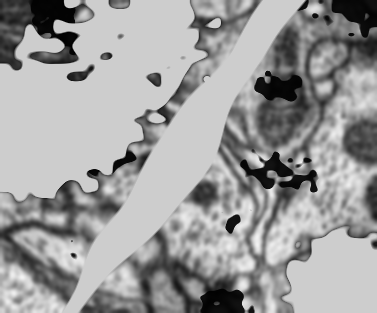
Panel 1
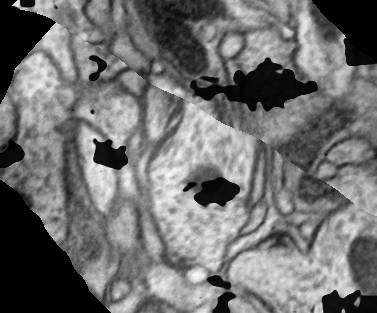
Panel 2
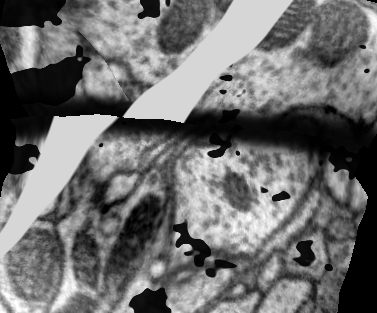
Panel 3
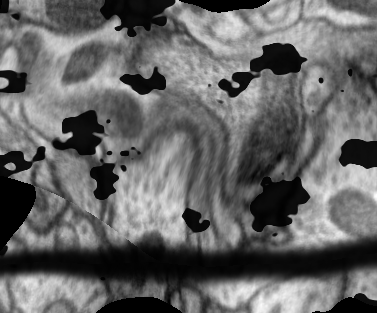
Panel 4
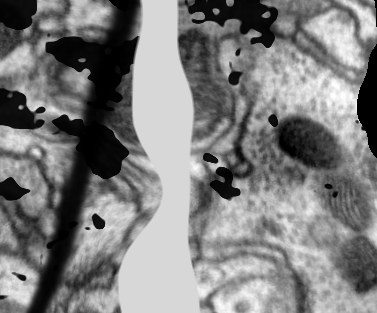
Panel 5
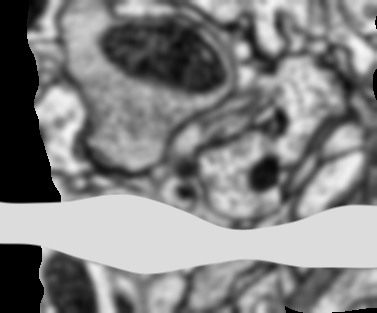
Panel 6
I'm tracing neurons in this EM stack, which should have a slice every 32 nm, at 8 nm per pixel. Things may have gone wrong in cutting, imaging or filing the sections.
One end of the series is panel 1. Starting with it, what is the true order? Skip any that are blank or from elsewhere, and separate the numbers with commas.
1, 2, 3, 4, 5, 6

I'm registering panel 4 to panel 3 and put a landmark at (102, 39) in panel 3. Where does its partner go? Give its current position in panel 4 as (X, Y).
(337, 114)

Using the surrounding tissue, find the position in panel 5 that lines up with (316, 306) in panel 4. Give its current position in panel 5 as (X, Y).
(278, 310)

